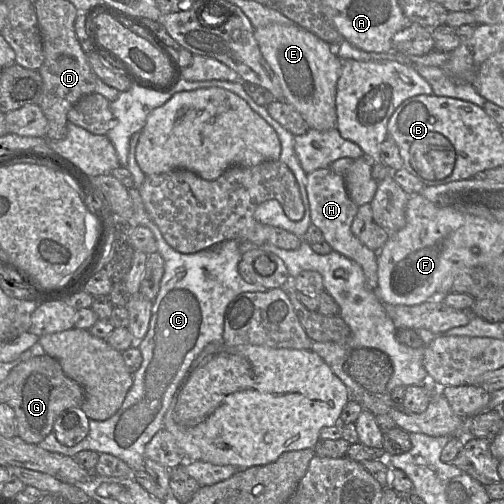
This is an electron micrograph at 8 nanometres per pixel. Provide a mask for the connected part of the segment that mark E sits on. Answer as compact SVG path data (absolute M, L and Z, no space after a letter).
M271 24L257 28L254 35L264 58L279 79L285 102L295 107L310 129L337 128L335 101L342 60L335 54L335 49L297 24Z

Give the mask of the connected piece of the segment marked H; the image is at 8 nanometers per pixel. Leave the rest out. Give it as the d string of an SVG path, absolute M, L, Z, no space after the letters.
M329 167L308 174L307 195L310 204L311 223L323 233L326 241L334 251L358 263L363 270L368 289L372 290L380 301L377 276L377 253L363 245L351 230L352 222L358 212L357 206L349 197L344 176L334 173Z

